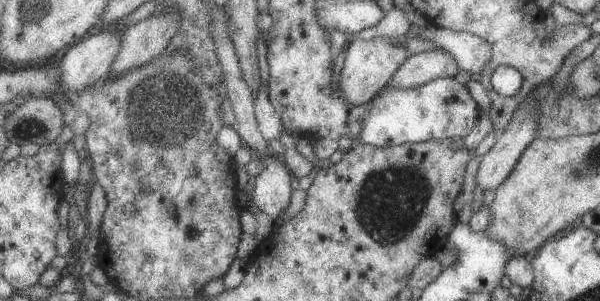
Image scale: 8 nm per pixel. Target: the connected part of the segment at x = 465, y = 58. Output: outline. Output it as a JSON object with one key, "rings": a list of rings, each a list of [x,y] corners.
{"rings":[[[427,24],[419,39],[434,43],[434,48],[442,49],[457,64],[458,69],[467,73],[479,73],[491,57],[490,45],[477,36],[465,32],[454,32]]]}

